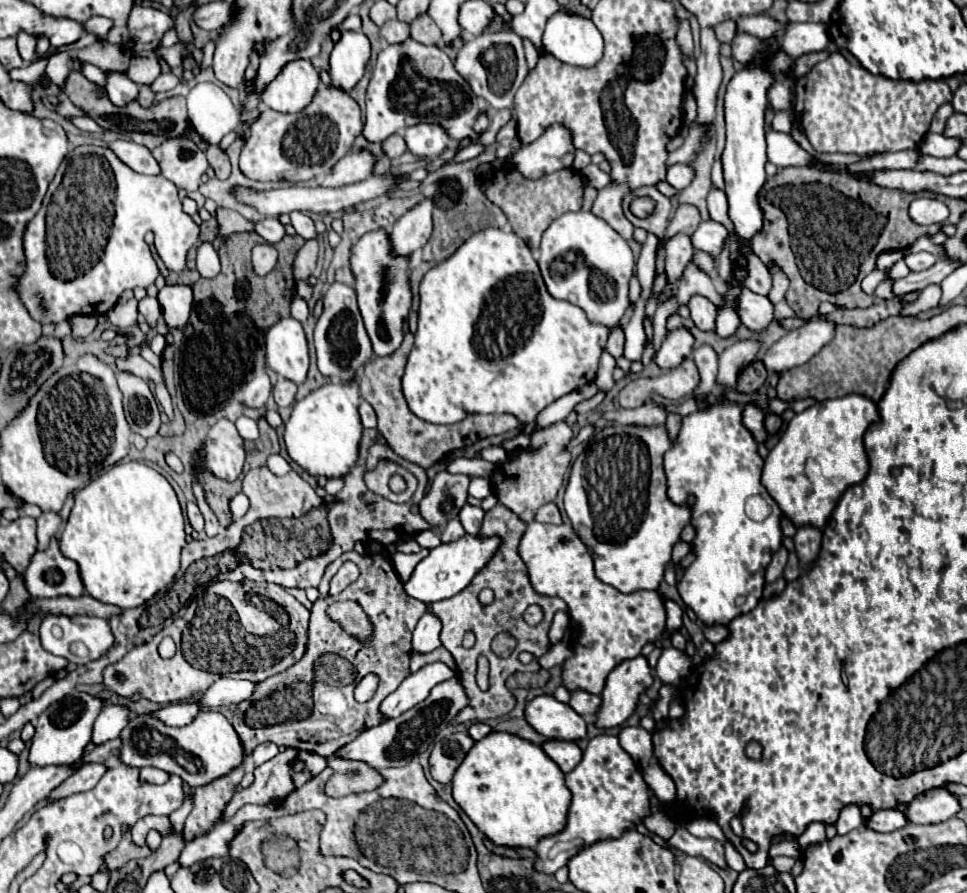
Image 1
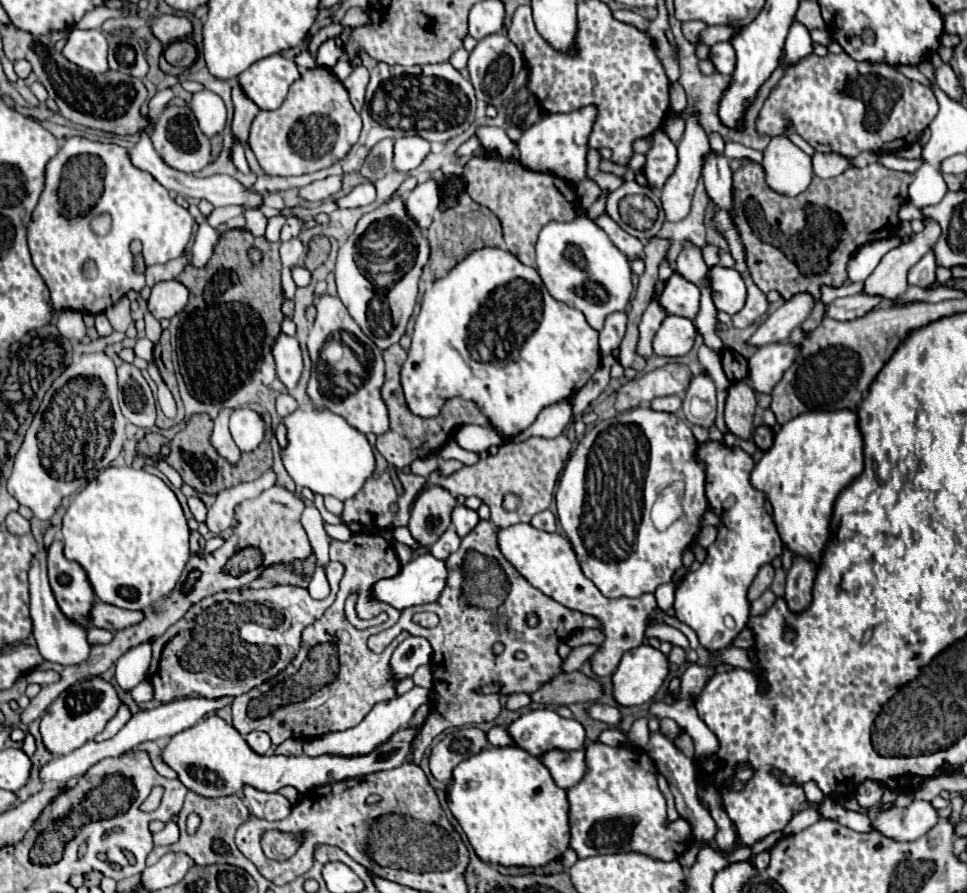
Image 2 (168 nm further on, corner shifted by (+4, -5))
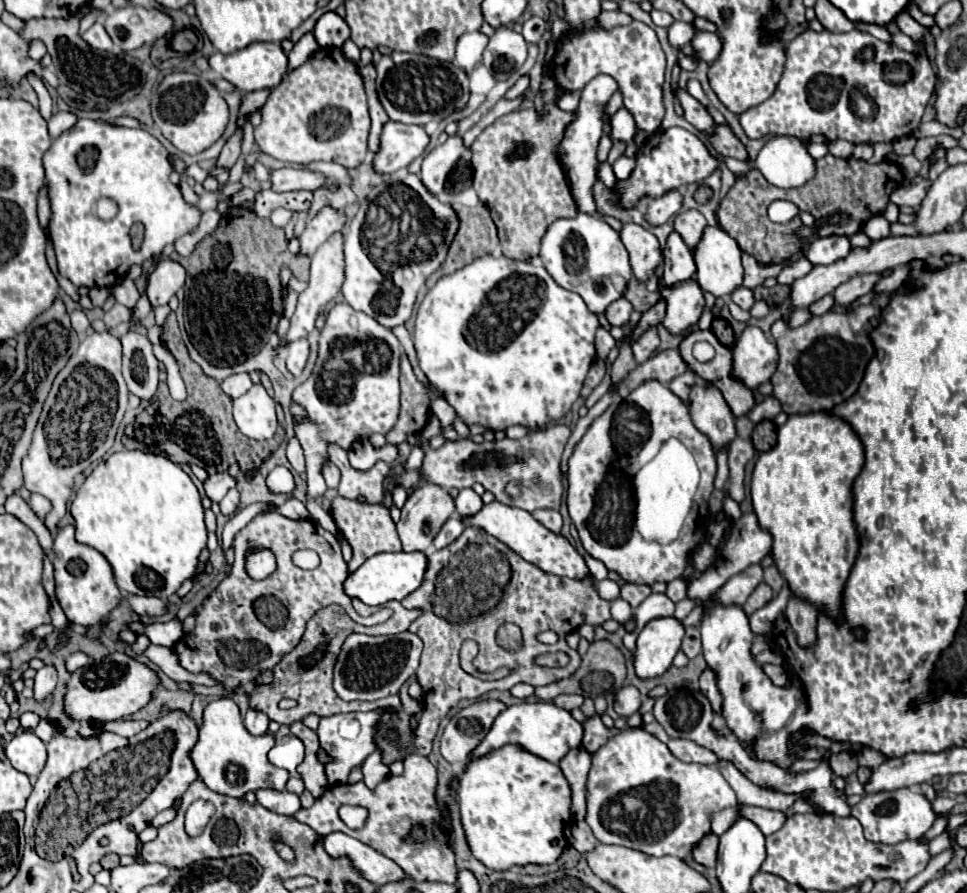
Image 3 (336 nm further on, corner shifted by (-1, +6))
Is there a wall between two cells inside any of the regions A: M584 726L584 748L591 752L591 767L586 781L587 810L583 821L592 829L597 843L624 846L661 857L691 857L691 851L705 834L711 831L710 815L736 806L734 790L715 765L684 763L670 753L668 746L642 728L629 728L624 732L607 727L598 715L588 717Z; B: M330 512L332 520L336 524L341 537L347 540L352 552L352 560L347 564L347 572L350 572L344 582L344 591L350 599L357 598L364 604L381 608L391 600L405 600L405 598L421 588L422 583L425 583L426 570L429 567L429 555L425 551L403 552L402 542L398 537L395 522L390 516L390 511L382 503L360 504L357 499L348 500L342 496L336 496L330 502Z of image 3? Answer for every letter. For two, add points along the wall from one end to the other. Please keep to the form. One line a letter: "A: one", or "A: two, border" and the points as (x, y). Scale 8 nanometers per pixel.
A: two, border (615, 735), (612, 735), (592, 755)
B: two, border (402, 551), (381, 552), (371, 555), (350, 574)

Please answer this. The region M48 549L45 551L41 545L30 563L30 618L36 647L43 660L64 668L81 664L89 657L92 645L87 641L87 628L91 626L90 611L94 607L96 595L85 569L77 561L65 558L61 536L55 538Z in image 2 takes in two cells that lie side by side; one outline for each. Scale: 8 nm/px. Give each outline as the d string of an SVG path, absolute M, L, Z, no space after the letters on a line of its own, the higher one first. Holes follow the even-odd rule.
M61 536L55 538L48 549L48 578L55 602L69 621L89 628L90 611L94 607L96 595L85 569L77 561L65 558Z
M42 545L37 555L34 555L33 562L30 563L28 580L33 636L43 660L57 663L57 665L62 665L63 668L68 667L68 665L77 665L85 662L85 659L89 657L92 646L87 641L87 629L69 621L61 613L57 602L55 602L54 592L51 589L48 578L47 554Z

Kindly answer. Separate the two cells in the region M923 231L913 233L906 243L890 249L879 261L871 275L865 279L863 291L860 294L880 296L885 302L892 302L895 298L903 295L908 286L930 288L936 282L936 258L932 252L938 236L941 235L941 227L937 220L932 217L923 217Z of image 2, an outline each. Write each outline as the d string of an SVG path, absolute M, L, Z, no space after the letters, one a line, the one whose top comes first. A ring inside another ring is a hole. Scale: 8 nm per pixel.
M923 217L923 231L921 233L913 233L906 243L901 242L900 245L890 249L885 256L879 261L879 265L875 267L871 275L865 279L865 285L863 285L863 291L860 294L869 296L880 296L885 302L892 302L895 298L903 295L907 290L907 276L908 271L917 264L918 261L923 258L926 253L932 252L935 242L938 240L938 236L941 235L941 227L937 220L932 217Z
M929 252L908 271L908 286L930 288L936 282L936 258Z

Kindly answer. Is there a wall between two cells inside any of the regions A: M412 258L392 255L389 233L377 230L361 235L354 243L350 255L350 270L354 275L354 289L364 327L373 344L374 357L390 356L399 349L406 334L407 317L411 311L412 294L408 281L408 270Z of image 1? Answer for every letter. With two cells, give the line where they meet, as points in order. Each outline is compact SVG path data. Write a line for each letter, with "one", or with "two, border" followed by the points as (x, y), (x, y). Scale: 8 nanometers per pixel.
A: one

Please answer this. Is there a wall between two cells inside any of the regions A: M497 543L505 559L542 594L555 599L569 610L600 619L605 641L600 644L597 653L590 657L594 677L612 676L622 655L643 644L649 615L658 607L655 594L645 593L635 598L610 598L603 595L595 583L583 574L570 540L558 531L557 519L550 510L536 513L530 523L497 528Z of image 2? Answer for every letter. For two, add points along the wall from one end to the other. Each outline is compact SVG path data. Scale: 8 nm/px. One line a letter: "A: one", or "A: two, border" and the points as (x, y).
A: two, border (529, 524), (548, 532), (557, 531)

